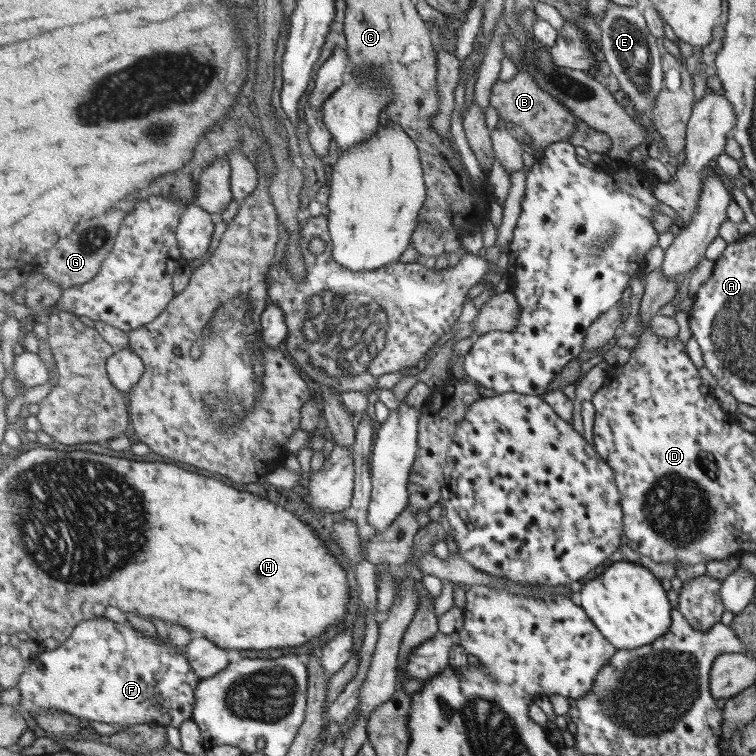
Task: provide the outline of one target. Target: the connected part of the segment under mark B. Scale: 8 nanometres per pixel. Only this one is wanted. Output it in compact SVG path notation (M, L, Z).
M519 71L509 82L497 79L491 86L489 102L497 108L499 118L523 129L529 138L528 149L536 157L544 155L551 143L570 141L571 135L577 132L577 117L561 101L541 89L529 71Z

